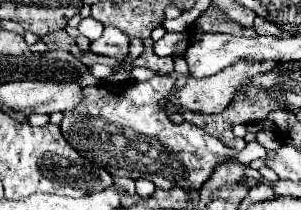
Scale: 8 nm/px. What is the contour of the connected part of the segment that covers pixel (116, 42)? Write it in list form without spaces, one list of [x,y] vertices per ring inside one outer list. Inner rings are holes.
[[[106,27],[104,35],[90,43],[90,47],[98,47],[98,55],[114,57],[120,61],[128,57],[128,45],[130,45],[128,37],[116,27]]]

